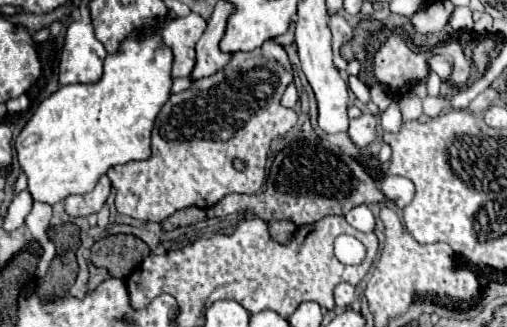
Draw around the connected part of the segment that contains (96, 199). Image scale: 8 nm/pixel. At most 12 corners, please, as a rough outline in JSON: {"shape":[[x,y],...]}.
{"shape":[[107,175],[87,195],[65,199],[71,217],[97,213],[111,191]]}

